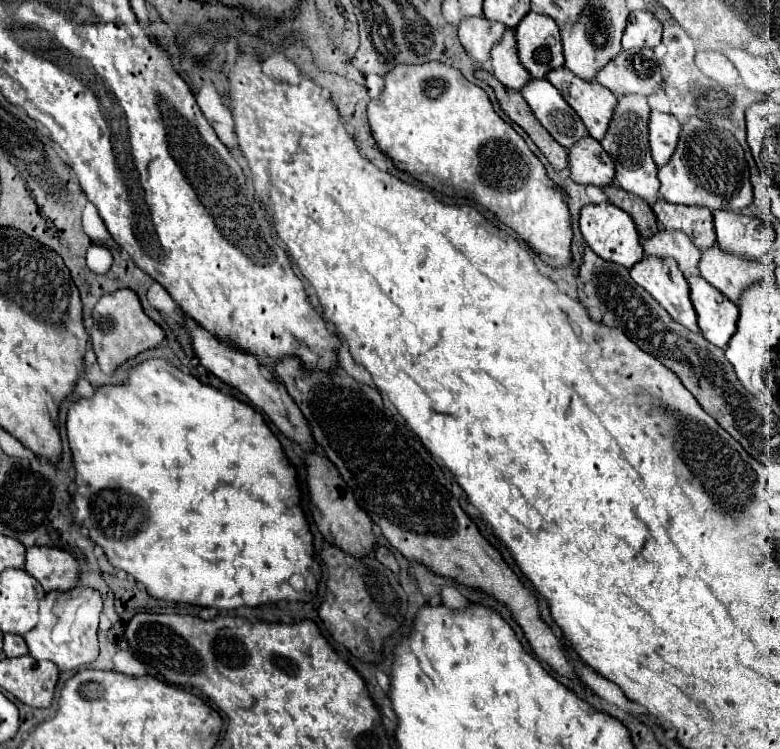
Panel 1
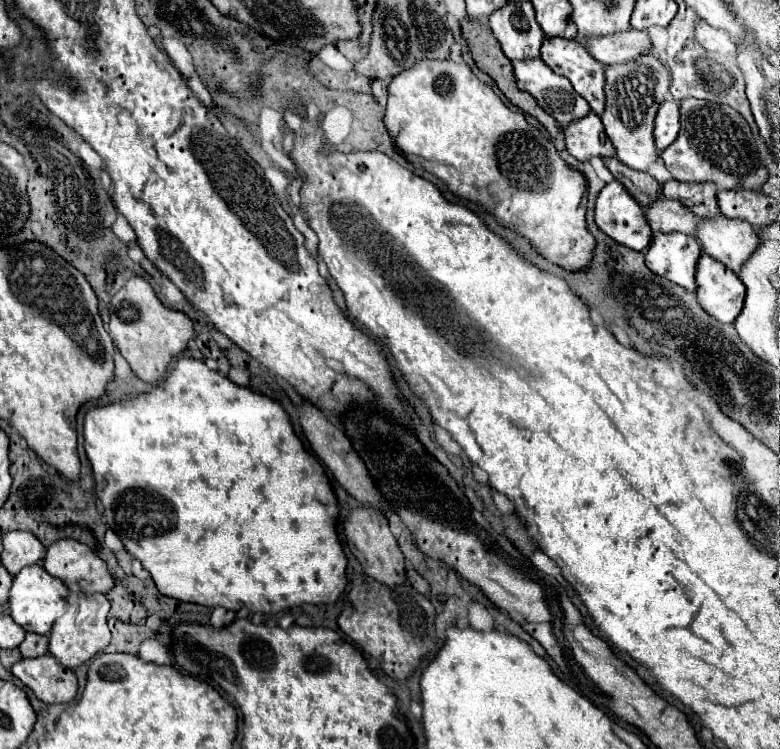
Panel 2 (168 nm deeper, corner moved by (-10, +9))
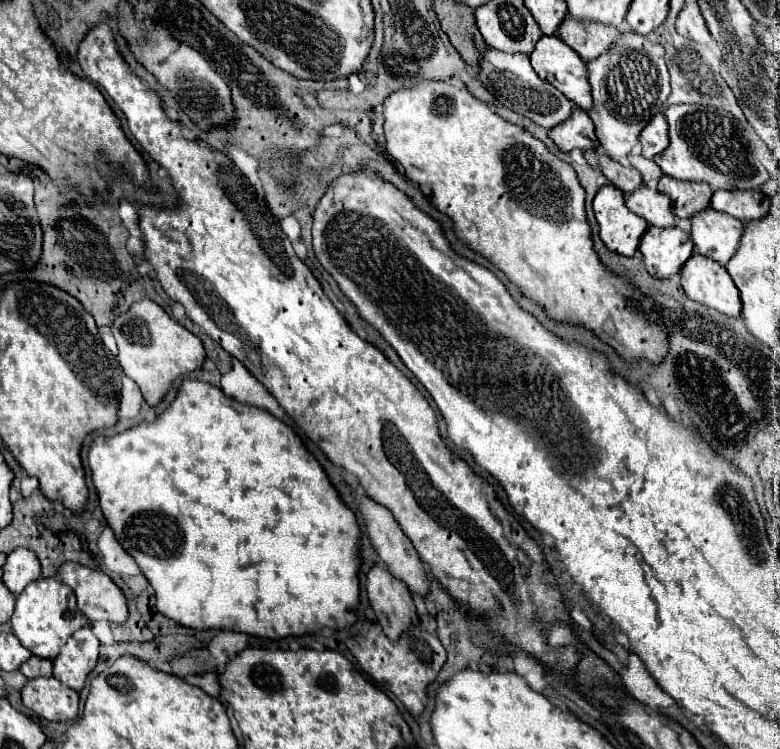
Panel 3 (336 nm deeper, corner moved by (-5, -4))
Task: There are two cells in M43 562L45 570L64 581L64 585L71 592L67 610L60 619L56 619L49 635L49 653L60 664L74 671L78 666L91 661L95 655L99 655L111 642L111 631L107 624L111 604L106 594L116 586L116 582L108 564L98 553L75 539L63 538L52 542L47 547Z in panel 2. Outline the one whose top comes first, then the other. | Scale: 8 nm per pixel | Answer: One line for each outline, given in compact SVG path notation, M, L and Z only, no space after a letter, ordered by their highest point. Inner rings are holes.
M63 538L52 542L47 547L45 570L50 575L64 581L64 585L73 594L107 594L116 586L113 575L108 569L108 564L98 555L96 551L90 549L87 544L75 539Z
M71 593L67 610L60 619L56 619L49 635L49 653L72 671L91 661L95 655L99 655L111 642L111 631L107 624L110 606L110 601L105 594Z

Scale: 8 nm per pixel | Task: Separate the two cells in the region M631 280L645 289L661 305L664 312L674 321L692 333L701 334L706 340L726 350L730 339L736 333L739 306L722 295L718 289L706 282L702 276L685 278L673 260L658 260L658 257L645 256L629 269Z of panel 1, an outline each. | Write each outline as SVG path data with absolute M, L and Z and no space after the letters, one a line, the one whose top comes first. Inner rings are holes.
M645 256L639 263L629 269L629 275L631 280L635 281L639 288L645 289L674 321L677 321L692 333L701 334L696 310L694 310L692 300L690 300L690 288L687 278L673 260L658 260L658 257Z
M689 276L687 282L701 335L711 345L726 350L736 333L739 306L734 305L702 276Z

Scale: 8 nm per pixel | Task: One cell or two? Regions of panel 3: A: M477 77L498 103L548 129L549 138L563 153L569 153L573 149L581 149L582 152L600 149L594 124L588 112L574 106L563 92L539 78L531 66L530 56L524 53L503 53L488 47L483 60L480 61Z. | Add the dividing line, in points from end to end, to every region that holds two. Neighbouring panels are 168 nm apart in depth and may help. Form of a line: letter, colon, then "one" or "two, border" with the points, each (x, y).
A: two, border (574, 106), (571, 114), (565, 120), (548, 130)

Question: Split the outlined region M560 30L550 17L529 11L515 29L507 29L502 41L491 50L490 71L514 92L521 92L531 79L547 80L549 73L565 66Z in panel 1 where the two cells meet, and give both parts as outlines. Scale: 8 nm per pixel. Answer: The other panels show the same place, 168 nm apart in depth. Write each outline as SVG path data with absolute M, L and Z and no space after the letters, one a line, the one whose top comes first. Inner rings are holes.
M529 11L515 28L515 40L519 64L526 68L531 79L547 80L549 73L565 66L563 44L559 25L548 16Z
M507 29L502 41L491 50L489 69L504 87L514 92L521 92L528 81L531 81L526 68L519 64L515 29Z

